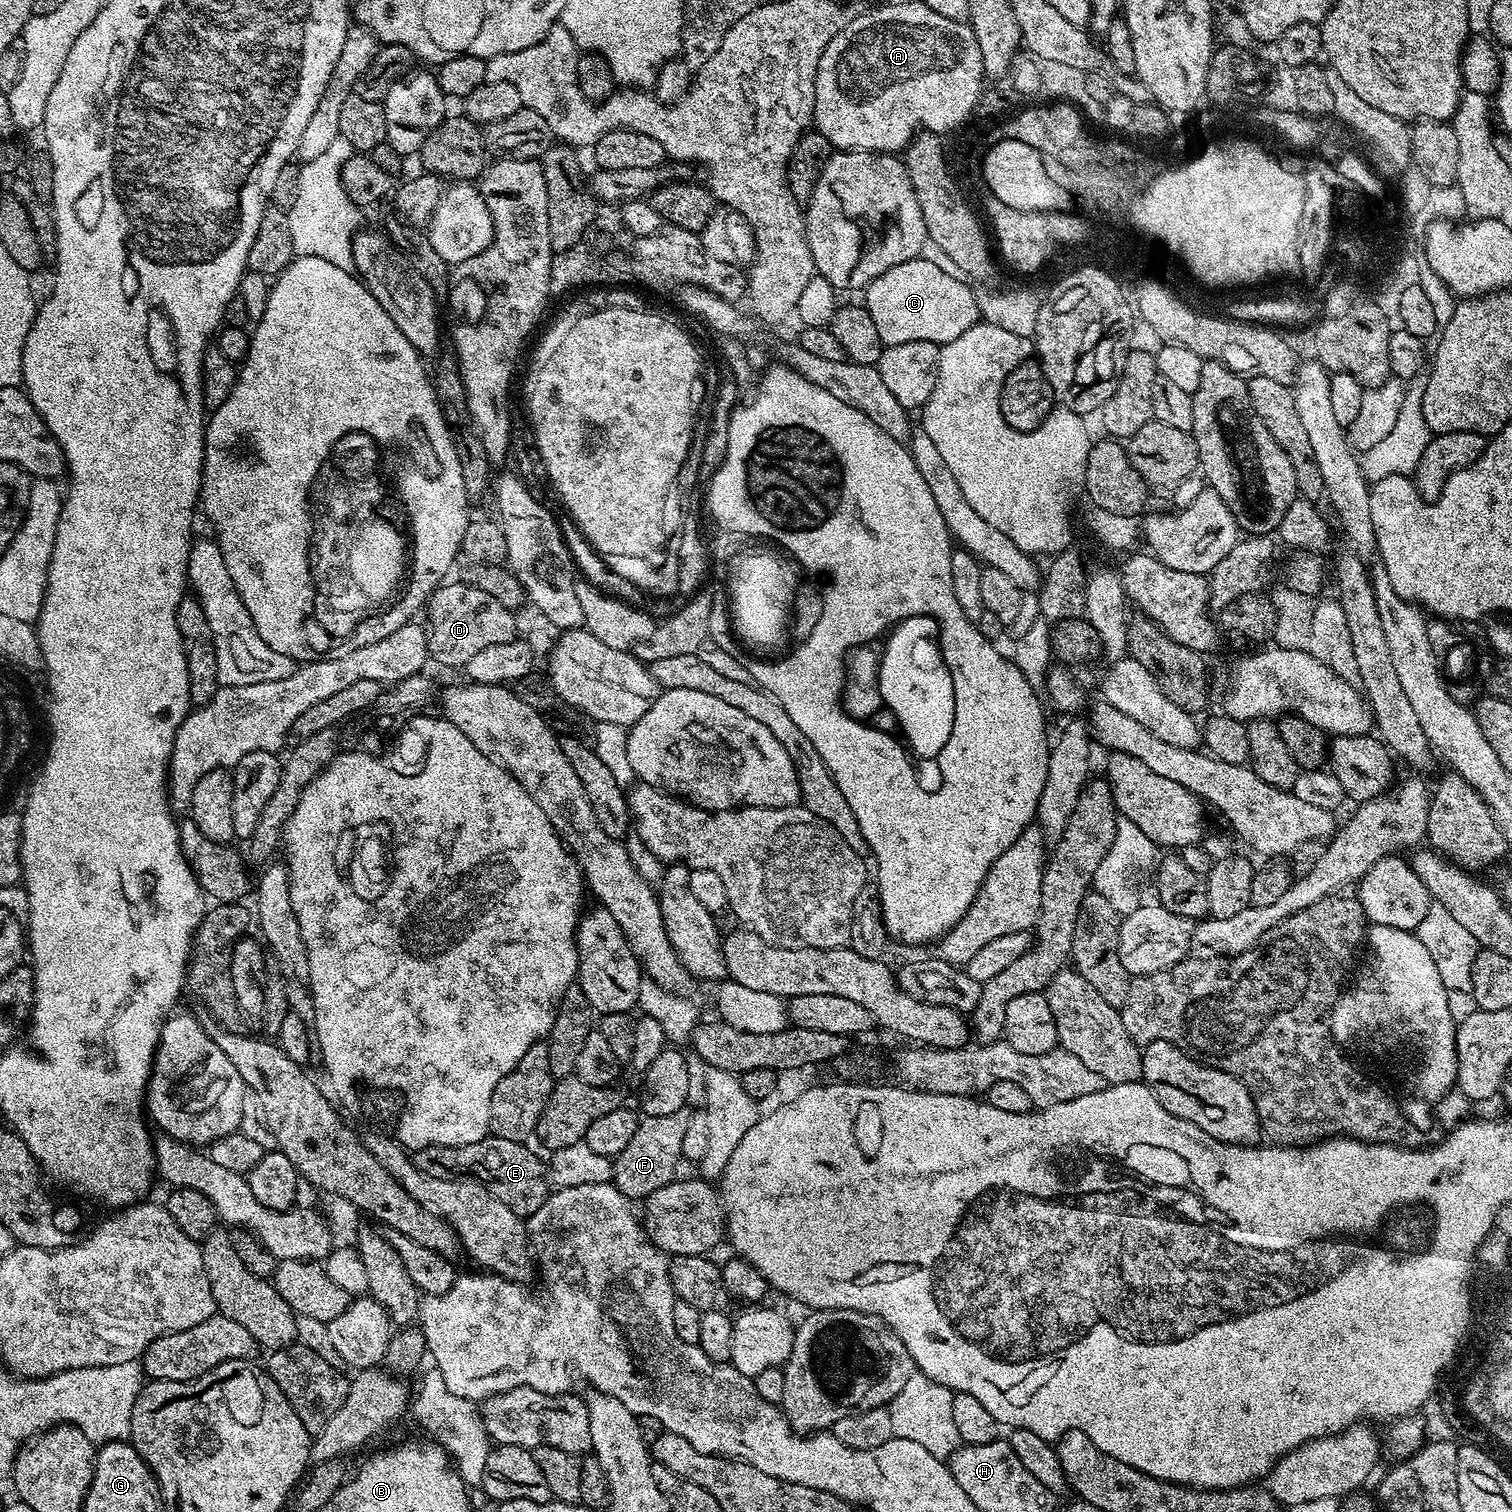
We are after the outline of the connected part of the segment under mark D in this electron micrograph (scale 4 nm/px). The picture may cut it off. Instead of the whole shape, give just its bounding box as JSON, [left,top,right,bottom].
[426,582,517,669]

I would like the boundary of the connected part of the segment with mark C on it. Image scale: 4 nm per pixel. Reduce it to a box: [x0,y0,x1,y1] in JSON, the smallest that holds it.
[862,258,981,346]

